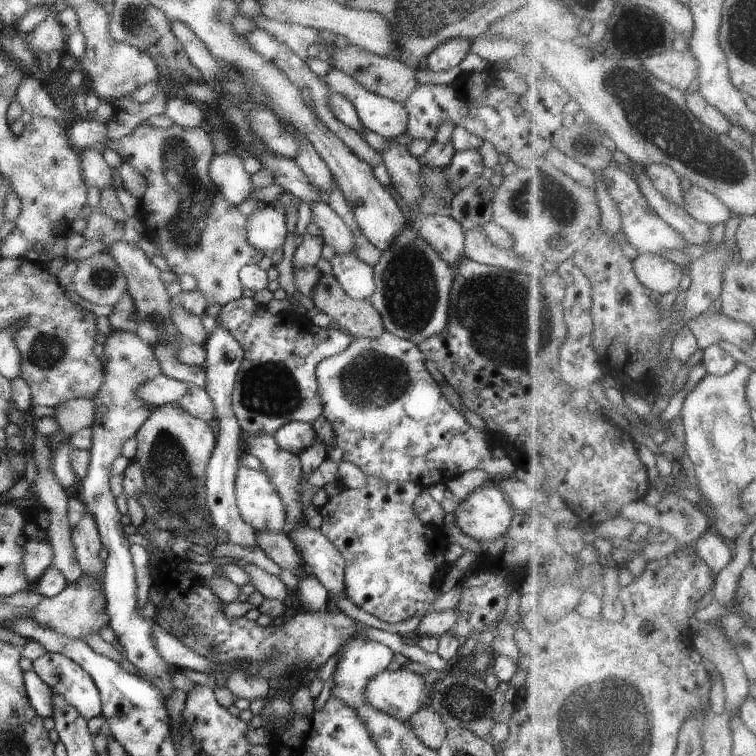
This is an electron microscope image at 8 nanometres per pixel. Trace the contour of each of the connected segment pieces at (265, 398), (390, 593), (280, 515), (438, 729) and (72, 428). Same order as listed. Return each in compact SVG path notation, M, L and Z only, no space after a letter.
M240 297L225 304L216 320L218 319L244 351L231 394L232 410L244 434L255 437L274 436L275 432L286 423L300 421L312 424L322 415L324 405L318 392L315 373L318 363L346 350L353 341L351 335L348 336L346 331L342 332L342 329L338 330L329 325L327 327L314 325L306 315L294 312L271 313L267 307L256 305L252 297Z
M367 476L366 485L359 489L344 486L342 492L329 498L320 508L322 523L319 531L336 547L345 560L345 596L364 612L394 624L413 616L422 616L432 604L444 576L451 564L444 559L443 532L433 525L424 524L416 516L413 504L423 491L419 484L387 483Z
M244 462L235 474L235 495L242 520L256 532L287 530L282 499L263 470L250 469Z
M428 704L417 710L407 721L414 734L424 744L436 750L444 740L449 727L444 716Z
M72 398L55 409L53 416L60 431L73 435L77 430L91 428L94 424L95 404L90 398Z

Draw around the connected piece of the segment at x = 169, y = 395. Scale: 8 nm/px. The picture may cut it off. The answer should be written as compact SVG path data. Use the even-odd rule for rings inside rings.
M162 374L156 375L154 380L146 381L146 384L138 388L138 396L154 407L174 403L188 393L189 385Z

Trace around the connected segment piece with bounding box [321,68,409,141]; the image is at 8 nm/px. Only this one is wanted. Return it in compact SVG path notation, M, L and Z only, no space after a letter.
M330 69L322 78L322 82L327 84L329 92L340 93L350 100L355 106L360 122L366 129L383 136L387 140L395 140L398 136L402 136L407 132L407 124L409 121L409 112L406 110L404 103L399 103L386 97L367 91L361 84L358 84L354 78L344 74L344 71L338 69Z

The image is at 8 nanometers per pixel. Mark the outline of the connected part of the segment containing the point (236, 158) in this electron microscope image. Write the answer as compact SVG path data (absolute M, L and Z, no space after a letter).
M238 151L214 154L209 164L209 177L234 207L250 197L254 190L251 176L244 169L243 154Z

